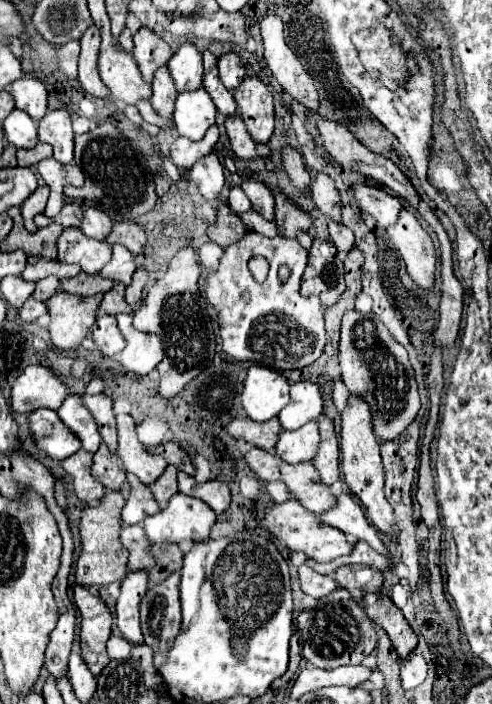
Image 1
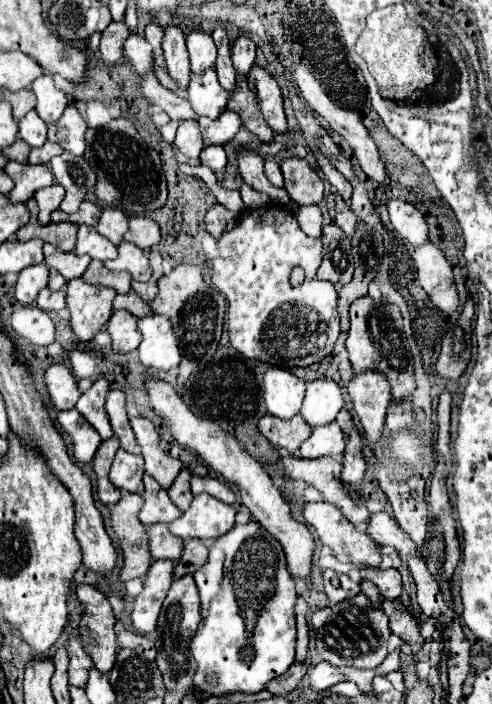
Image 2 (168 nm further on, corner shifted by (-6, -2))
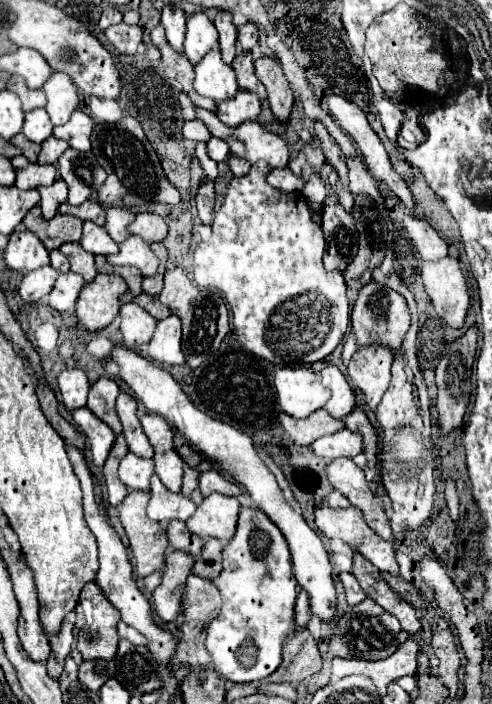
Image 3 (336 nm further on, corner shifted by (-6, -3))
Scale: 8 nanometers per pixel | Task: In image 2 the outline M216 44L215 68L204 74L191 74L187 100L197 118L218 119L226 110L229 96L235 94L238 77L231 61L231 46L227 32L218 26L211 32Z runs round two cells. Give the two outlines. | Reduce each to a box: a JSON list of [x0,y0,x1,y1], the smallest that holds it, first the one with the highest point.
[[211,26,238,96],[186,68,229,119]]

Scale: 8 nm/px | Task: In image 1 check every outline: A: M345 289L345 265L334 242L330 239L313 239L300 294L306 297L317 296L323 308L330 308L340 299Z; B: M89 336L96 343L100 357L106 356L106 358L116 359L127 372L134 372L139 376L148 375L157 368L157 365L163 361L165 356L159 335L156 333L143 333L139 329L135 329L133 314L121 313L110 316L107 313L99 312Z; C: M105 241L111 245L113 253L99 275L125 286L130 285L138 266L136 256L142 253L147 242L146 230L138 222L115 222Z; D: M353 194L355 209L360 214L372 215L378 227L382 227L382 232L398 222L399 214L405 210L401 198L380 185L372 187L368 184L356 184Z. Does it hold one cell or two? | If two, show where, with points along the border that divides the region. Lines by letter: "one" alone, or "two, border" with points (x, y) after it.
A: one
B: two, border (115, 316), (117, 327), (125, 340), (125, 346), (116, 358)
C: two, border (112, 247), (116, 243), (123, 244), (135, 256)
D: one

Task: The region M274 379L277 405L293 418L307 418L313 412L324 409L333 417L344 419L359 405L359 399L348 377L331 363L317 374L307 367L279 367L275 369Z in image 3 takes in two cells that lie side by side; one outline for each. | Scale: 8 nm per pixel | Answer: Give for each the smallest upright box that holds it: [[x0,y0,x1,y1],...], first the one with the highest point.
[[320,363,359,419],[274,367,331,418]]

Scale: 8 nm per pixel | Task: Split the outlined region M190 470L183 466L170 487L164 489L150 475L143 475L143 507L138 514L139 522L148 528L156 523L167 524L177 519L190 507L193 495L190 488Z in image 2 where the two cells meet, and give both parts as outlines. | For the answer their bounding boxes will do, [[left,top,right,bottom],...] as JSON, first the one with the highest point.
[[166,466,193,512],[138,475,183,528]]

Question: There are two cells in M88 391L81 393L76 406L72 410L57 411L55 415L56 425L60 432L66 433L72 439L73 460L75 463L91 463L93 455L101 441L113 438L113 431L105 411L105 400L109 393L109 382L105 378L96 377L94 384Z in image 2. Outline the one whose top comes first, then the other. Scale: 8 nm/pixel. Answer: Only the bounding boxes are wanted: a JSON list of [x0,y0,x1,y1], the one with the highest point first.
[[74,377,113,441],[54,409,101,464]]

